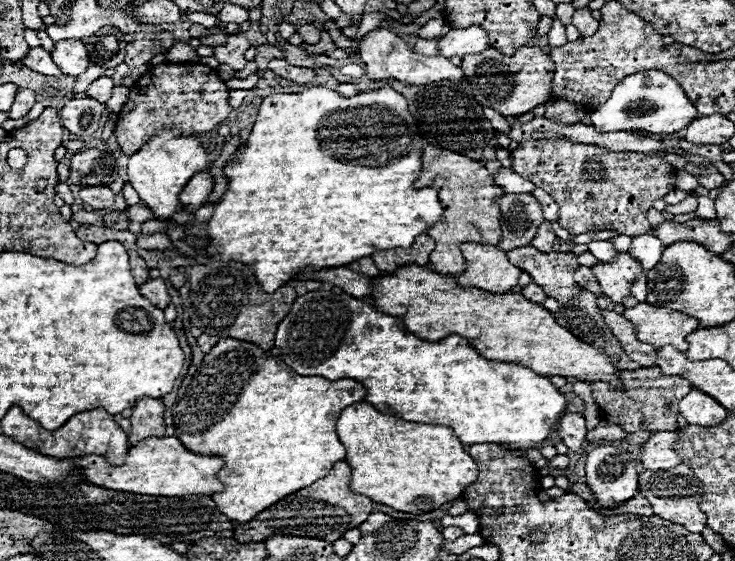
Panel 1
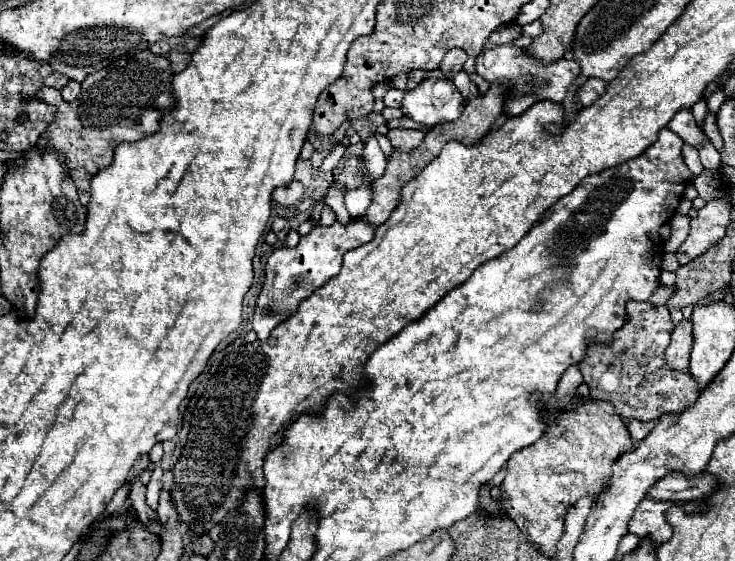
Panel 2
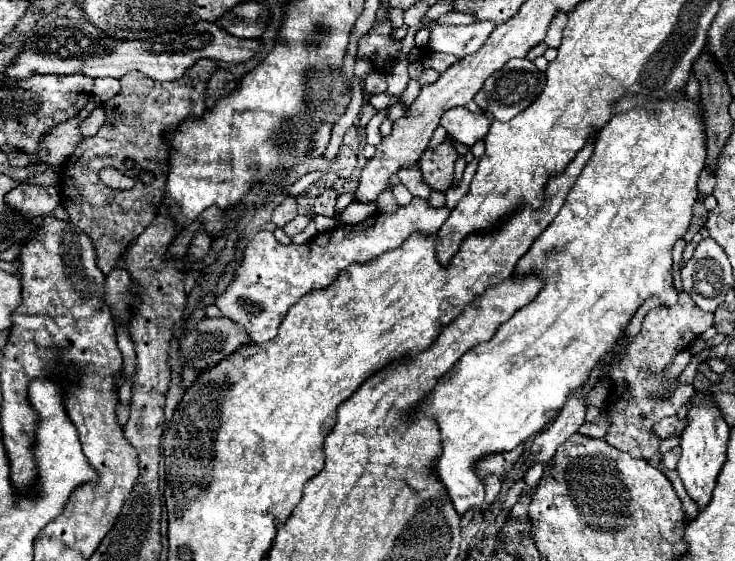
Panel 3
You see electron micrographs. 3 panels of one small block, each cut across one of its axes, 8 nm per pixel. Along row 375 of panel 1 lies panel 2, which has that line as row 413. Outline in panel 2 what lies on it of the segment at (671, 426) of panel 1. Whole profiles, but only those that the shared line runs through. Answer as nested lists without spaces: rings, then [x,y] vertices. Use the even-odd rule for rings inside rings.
[[[660,286],[646,302],[630,300],[626,324],[614,332],[614,340],[610,340],[610,344],[590,344],[582,364],[578,364],[584,382],[590,386],[590,398],[610,402],[624,418],[658,420],[666,412],[680,412],[698,398],[696,380],[690,374],[674,372],[664,364],[664,350],[674,330],[666,308],[672,290],[674,288]]]

